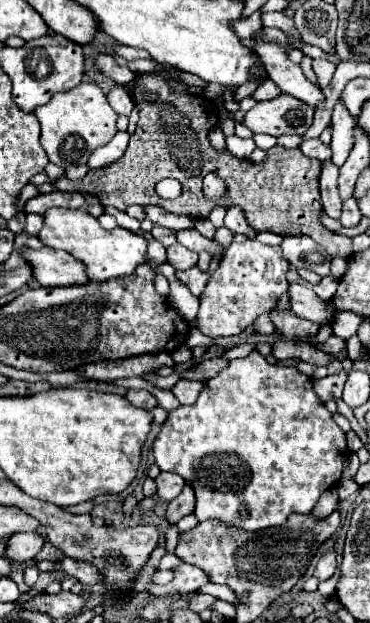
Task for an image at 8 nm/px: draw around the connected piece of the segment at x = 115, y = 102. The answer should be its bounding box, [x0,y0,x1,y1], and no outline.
[107,84,135,116]

